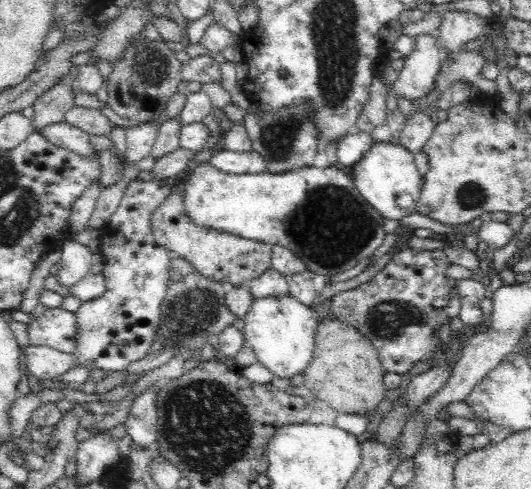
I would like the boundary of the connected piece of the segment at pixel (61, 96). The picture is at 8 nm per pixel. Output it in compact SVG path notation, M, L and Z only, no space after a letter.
M73 66L70 72L65 75L65 77L53 87L42 93L33 103L33 115L30 117L31 126L33 126L33 131L41 131L44 127L48 125L59 123L65 121L64 115L67 113L68 109L71 109L73 105L73 94L71 94L71 89L77 88L77 83L73 82L76 79L77 68Z

